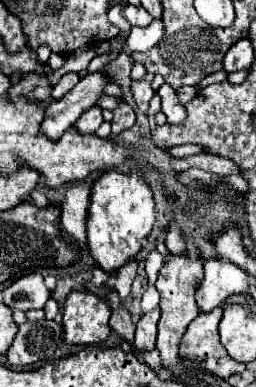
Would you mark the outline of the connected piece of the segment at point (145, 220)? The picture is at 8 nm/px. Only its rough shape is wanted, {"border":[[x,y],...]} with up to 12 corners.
{"border":[[110,169],[90,195],[88,247],[106,271],[154,225],[142,173]]}

